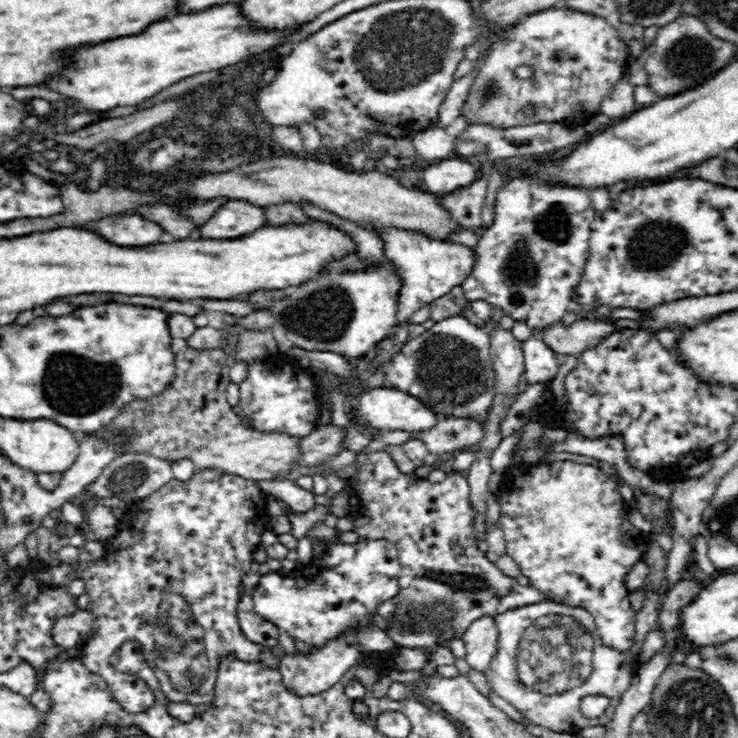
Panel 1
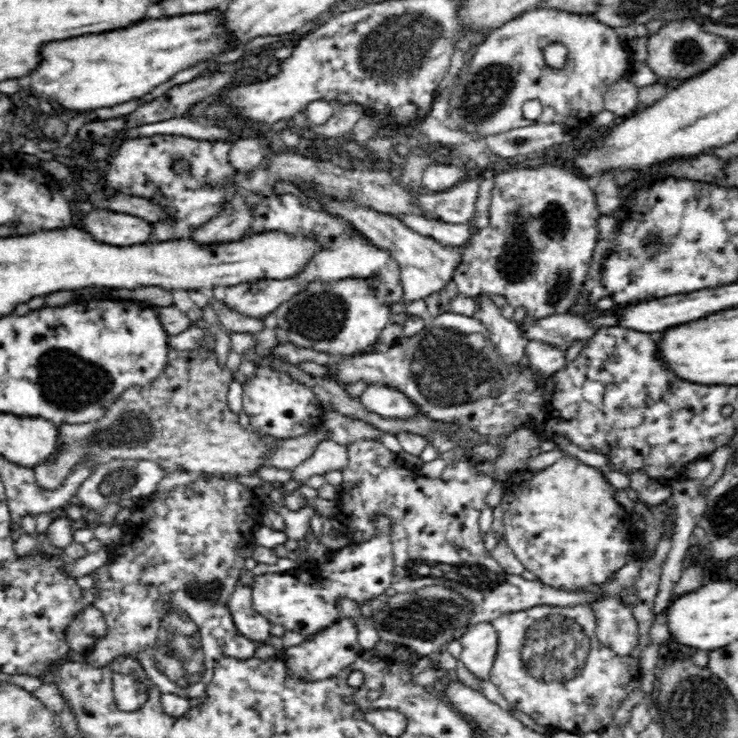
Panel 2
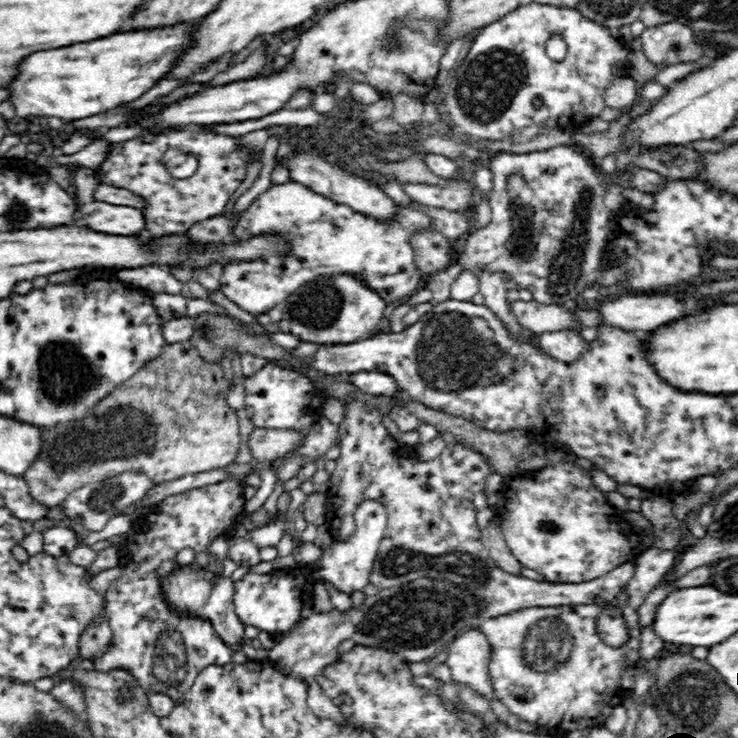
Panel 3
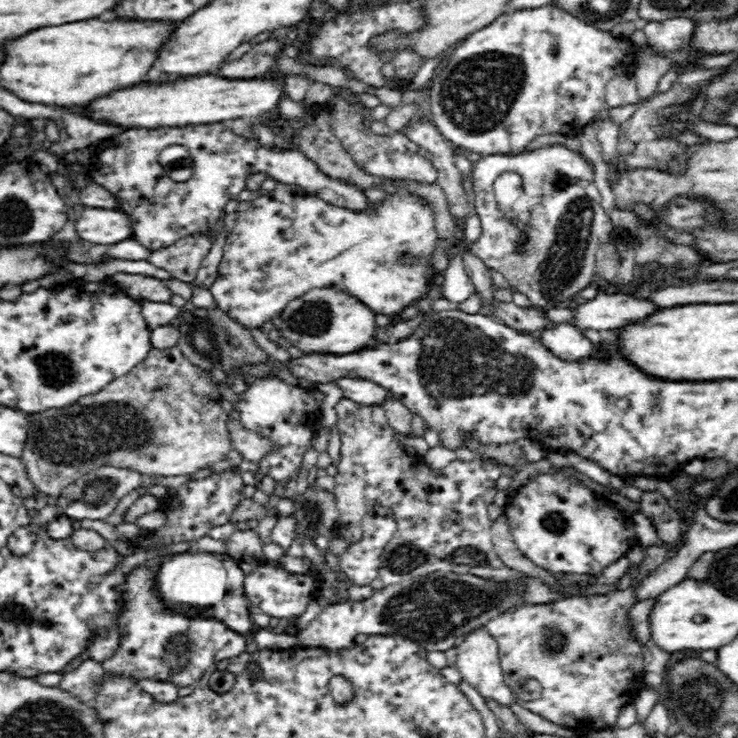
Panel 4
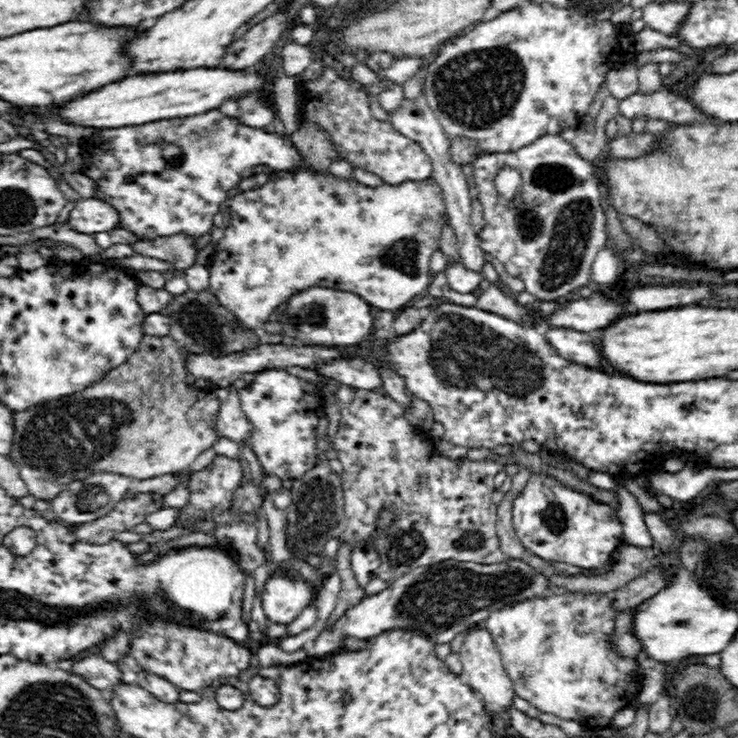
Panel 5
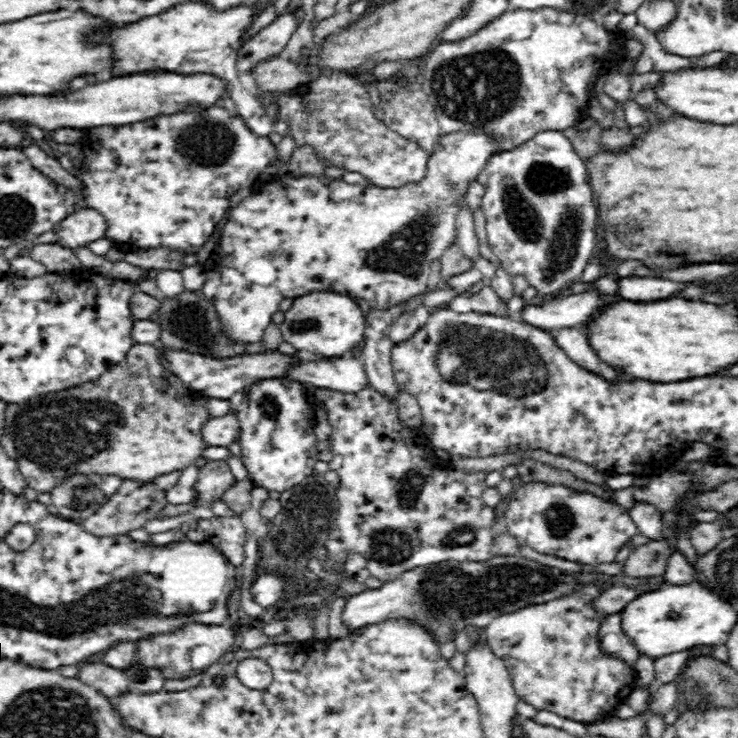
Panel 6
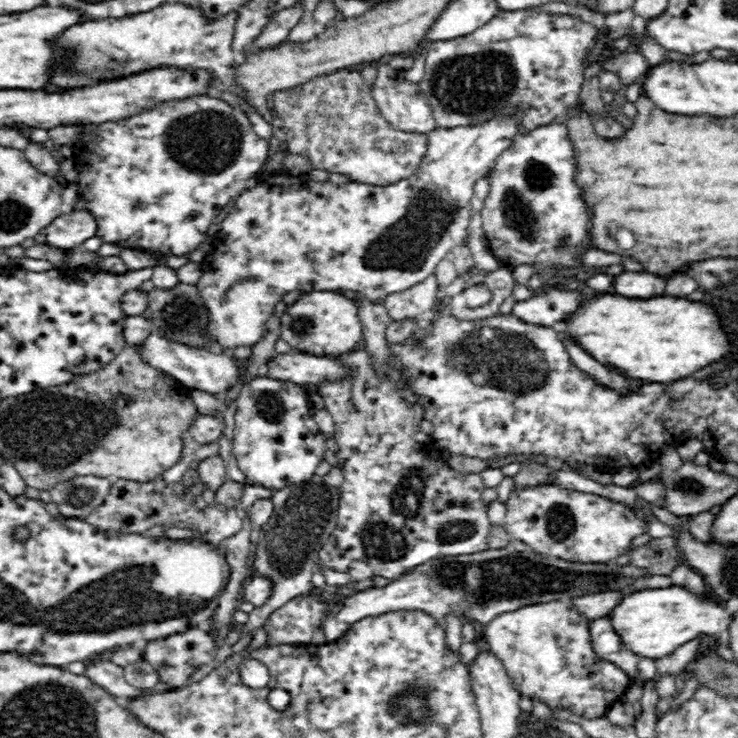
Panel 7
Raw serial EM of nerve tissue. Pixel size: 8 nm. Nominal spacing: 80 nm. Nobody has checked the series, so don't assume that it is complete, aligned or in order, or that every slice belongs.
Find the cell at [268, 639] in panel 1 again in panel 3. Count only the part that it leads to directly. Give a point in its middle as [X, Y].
[189, 590]

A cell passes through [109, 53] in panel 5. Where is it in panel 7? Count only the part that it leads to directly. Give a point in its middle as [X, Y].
[12, 52]

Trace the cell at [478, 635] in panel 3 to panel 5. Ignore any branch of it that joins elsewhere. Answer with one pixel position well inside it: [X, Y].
[482, 664]

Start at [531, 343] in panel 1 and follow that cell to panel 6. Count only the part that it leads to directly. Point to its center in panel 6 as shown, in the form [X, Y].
[570, 341]

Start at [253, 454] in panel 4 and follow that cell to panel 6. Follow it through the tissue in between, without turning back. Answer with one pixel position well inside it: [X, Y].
[223, 432]

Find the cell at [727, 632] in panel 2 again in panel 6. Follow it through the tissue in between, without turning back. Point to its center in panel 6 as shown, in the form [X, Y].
[675, 618]

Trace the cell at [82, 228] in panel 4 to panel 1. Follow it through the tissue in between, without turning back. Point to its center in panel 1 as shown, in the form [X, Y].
[131, 231]

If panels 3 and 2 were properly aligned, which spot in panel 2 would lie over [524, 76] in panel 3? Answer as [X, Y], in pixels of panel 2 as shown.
[520, 82]

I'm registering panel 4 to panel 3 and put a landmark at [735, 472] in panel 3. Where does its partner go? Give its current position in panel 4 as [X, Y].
[727, 457]

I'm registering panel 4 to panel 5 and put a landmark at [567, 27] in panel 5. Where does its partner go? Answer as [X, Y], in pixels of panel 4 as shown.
[565, 32]

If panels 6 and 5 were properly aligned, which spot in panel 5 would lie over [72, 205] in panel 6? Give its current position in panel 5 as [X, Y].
[71, 197]

